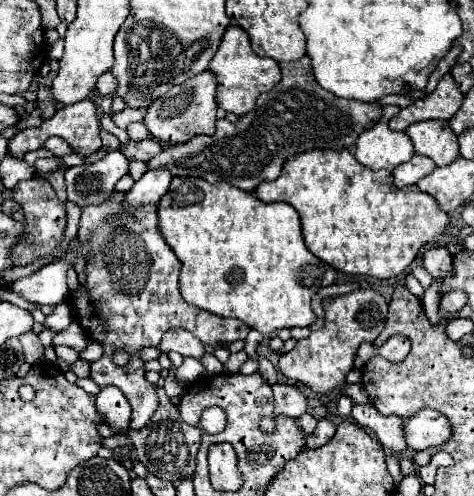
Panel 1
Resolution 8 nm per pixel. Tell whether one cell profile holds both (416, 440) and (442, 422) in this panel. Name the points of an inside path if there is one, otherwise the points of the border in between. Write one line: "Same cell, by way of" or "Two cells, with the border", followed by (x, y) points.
Same cell, by way of (426, 426)

